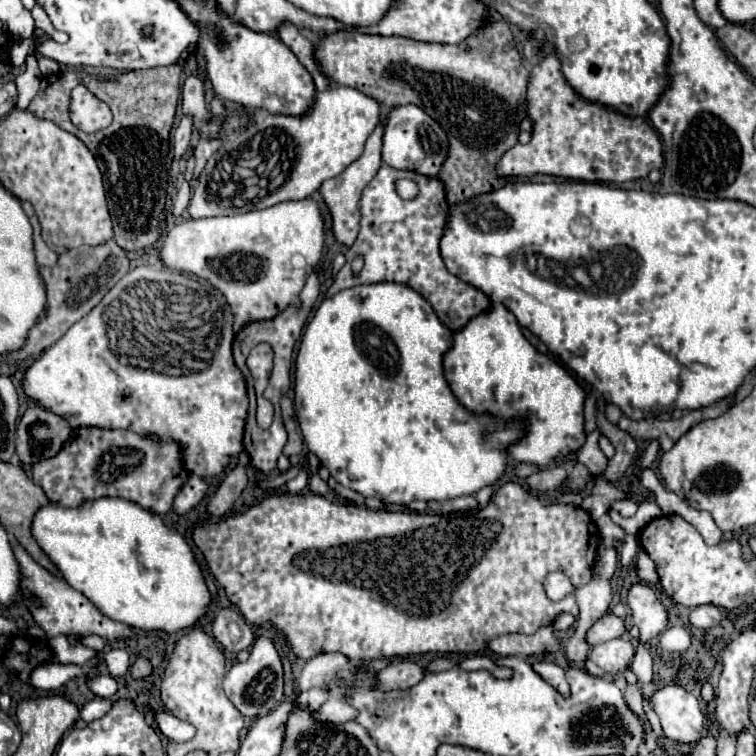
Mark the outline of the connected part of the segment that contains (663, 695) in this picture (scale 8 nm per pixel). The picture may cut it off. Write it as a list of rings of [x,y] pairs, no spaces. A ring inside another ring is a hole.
[[[670,683],[652,695],[652,703],[670,741],[698,743],[702,739],[708,717],[690,691]]]

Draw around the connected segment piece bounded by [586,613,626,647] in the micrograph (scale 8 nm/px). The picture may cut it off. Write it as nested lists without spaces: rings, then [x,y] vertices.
[[[608,613],[608,615],[604,615],[602,619],[598,619],[598,621],[588,629],[586,641],[594,647],[594,645],[600,645],[600,643],[604,643],[604,641],[608,641],[608,639],[620,637],[624,631],[626,631],[624,623],[622,623],[616,615]]]

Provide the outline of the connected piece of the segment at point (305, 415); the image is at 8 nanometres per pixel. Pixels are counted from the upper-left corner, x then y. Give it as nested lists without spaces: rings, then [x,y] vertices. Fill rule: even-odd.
[[[400,283],[358,285],[352,289],[340,291],[332,299],[324,299],[324,303],[318,307],[314,319],[308,323],[308,327],[304,331],[302,345],[300,345],[300,351],[296,357],[294,409],[296,409],[296,417],[300,423],[306,447],[310,449],[310,453],[314,453],[320,459],[320,463],[330,471],[330,475],[340,485],[344,485],[364,497],[376,497],[376,499],[380,499],[384,503],[392,503],[392,505],[406,505],[416,499],[446,501],[446,499],[454,499],[454,497],[462,497],[462,495],[472,495],[486,485],[494,485],[504,475],[504,469],[508,463],[508,449],[510,449],[510,445],[518,443],[524,437],[526,425],[520,419],[502,423],[500,419],[496,419],[488,413],[474,413],[474,411],[466,409],[454,397],[448,381],[444,379],[444,367],[442,367],[444,353],[452,347],[452,343],[454,343],[454,333],[440,323],[434,309],[430,307],[430,303],[420,293],[416,293],[414,289],[410,289],[406,285],[400,285]]]

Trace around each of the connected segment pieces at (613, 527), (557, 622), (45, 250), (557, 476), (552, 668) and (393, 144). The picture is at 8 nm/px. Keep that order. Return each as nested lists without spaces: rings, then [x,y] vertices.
[[[604,513],[598,521],[596,521],[596,525],[598,525],[598,529],[600,529],[600,535],[604,537],[604,539],[614,539],[614,541],[620,541],[620,543],[624,543],[624,537],[626,537],[626,531],[622,529],[622,527],[618,527],[612,519],[610,519],[610,515],[608,513]]]
[[[560,613],[556,619],[554,619],[554,623],[552,623],[552,627],[556,629],[556,631],[566,631],[566,629],[570,629],[572,625],[574,625],[574,617],[572,615],[568,615],[568,613]]]
[[[22,203],[22,209],[28,213],[30,221],[32,221],[32,227],[34,227],[34,243],[36,243],[36,261],[40,267],[54,267],[56,261],[58,261],[58,253],[52,251],[44,241],[42,241],[42,235],[40,235],[40,223],[38,223],[38,217],[32,209],[30,203]]]
[[[558,465],[558,467],[552,467],[552,469],[542,469],[534,475],[530,475],[526,481],[528,481],[528,487],[536,493],[546,493],[546,491],[554,491],[562,485],[562,481],[566,479],[568,471],[566,467]]]
[[[534,661],[532,669],[546,681],[550,683],[556,691],[568,695],[568,681],[566,681],[566,673],[560,665],[552,663],[552,661]]]
[[[402,105],[394,107],[388,113],[388,123],[384,131],[384,147],[382,147],[382,161],[392,165],[394,169],[408,169],[420,175],[436,177],[440,173],[442,163],[448,157],[448,137],[442,127],[426,115],[416,105]]]

